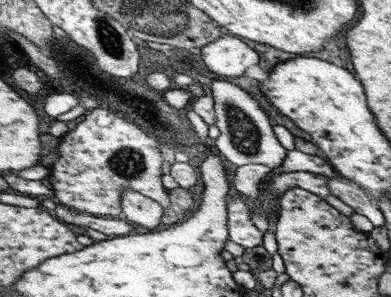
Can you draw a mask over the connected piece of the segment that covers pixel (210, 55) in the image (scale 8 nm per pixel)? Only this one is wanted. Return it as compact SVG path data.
M225 34L202 46L203 62L219 76L243 76L249 66L259 62L259 54L234 35Z

